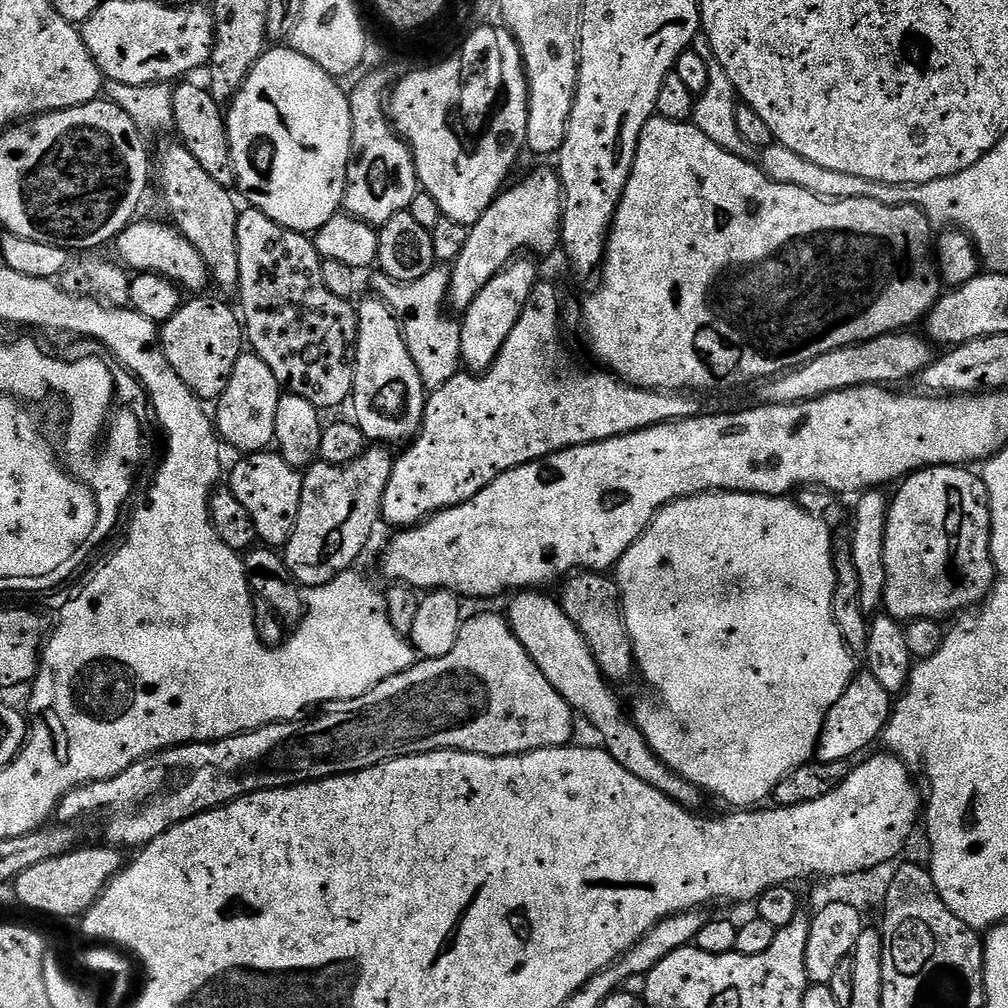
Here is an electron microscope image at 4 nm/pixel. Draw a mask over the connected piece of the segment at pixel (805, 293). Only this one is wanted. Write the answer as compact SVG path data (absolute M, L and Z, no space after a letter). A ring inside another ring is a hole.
M658 114L646 122L646 126L640 135L632 173L624 187L624 197L620 199L616 217L612 220L612 229L608 232L608 246L602 265L603 272L604 281L601 282L600 289L597 292L590 293L584 300L584 332L588 335L588 348L592 351L593 358L600 363L597 365L603 366L613 376L620 377L626 383L633 384L635 388L649 388L651 392L683 393L685 390L691 390L696 394L701 394L700 392L728 392L731 388L738 387L739 384L750 383L751 380L763 382L772 379L774 376L782 376L785 372L792 372L796 368L801 368L803 364L818 358L822 354L830 354L830 350L838 350L842 346L850 346L863 340L878 338L884 336L887 332L911 329L915 320L923 321L927 317L942 292L942 284L938 279L938 268L934 263L934 228L933 225L928 223L928 219L925 218L919 208L910 204L883 204L866 198L823 200L821 196L810 194L810 190L798 190L798 186L782 186L769 178L753 161L738 158L734 154L722 150L722 146L710 142L710 138L706 138L706 134L702 134L702 130L698 130L695 124L679 120L667 120Z

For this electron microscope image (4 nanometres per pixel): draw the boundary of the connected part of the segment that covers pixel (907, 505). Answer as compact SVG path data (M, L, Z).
M941 464L939 468L922 468L905 476L897 488L900 489L896 497L891 497L886 516L883 611L895 620L907 622L940 620L951 612L975 609L988 599L988 593L996 583L996 567L992 565L992 511L988 505L988 487L983 479L967 467Z

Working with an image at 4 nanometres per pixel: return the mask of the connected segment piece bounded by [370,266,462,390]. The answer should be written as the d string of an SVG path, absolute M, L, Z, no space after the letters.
M437 266L430 270L430 274L414 278L414 282L397 284L386 275L376 274L373 275L370 285L371 291L386 301L392 307L392 313L400 320L404 330L404 341L410 350L410 358L414 358L414 366L418 366L418 374L428 390L446 386L446 382L450 382L450 378L454 378L462 368L460 320L453 318L446 311L451 281L451 271L447 267Z

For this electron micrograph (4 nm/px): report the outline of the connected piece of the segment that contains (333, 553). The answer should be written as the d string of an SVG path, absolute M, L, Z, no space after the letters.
M372 446L354 462L346 465L325 464L317 462L303 473L302 506L298 506L298 522L294 526L294 534L290 534L290 542L284 545L282 555L290 574L297 584L305 589L317 588L330 582L340 572L349 571L352 564L364 552L372 531L382 520L380 507L386 494L386 486L390 482L390 474L394 456L387 447Z

